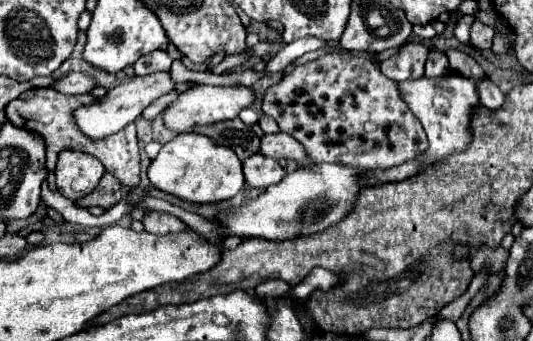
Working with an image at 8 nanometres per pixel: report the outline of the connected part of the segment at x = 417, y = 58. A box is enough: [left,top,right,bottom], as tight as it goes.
[379,40,429,82]

